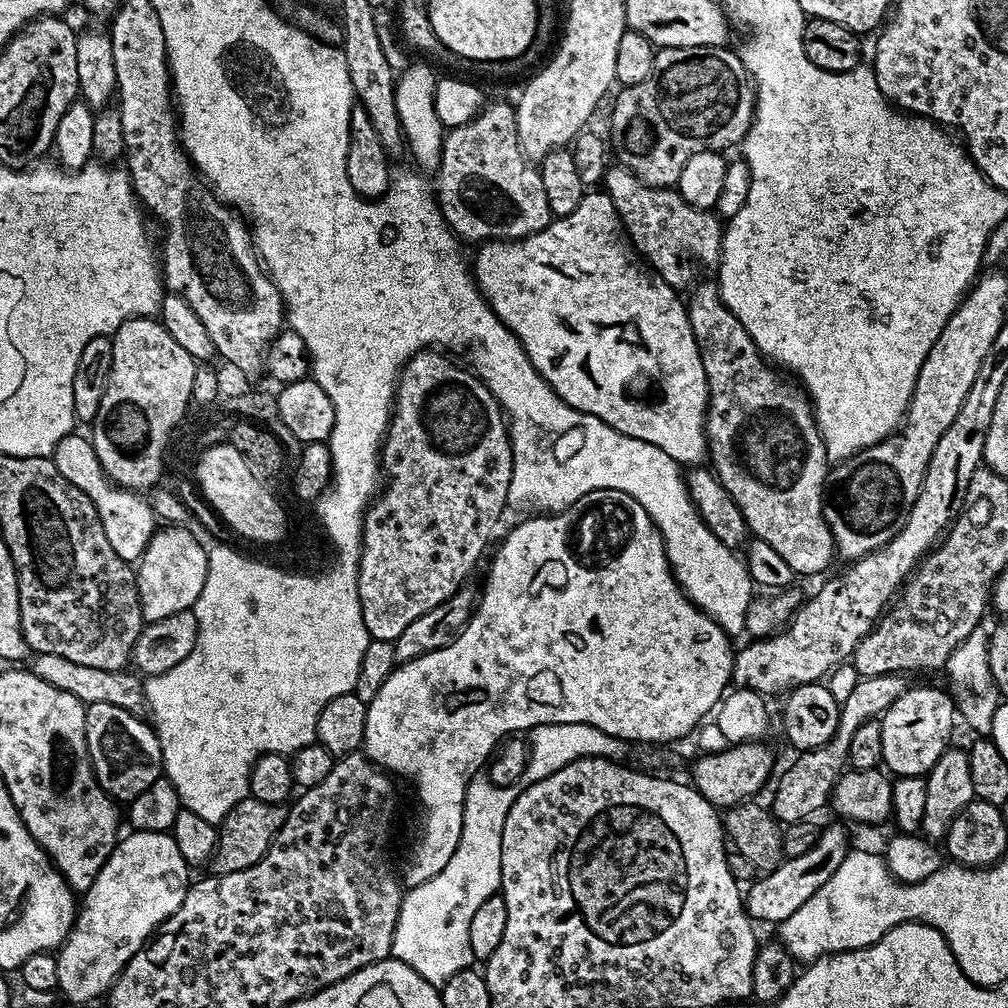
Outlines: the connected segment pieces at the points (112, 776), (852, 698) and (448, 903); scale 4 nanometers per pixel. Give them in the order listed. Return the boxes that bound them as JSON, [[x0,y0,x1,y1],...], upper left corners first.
[[84,702,164,802],[770,674,910,825],[392,723,631,988]]

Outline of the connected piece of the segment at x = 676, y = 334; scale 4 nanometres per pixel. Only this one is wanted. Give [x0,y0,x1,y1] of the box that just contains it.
[474,191,708,465]

